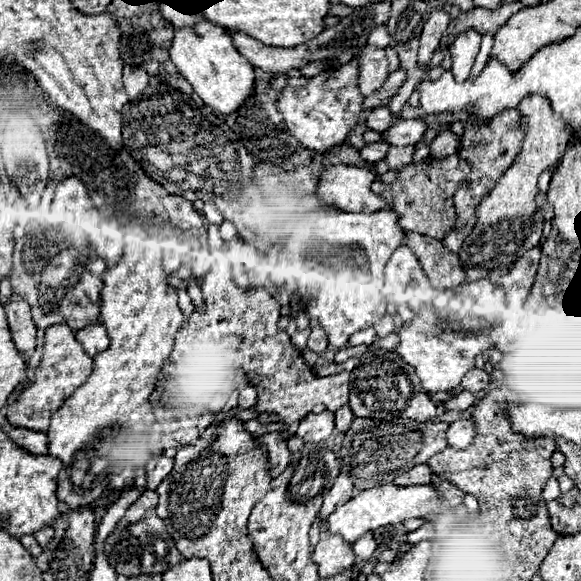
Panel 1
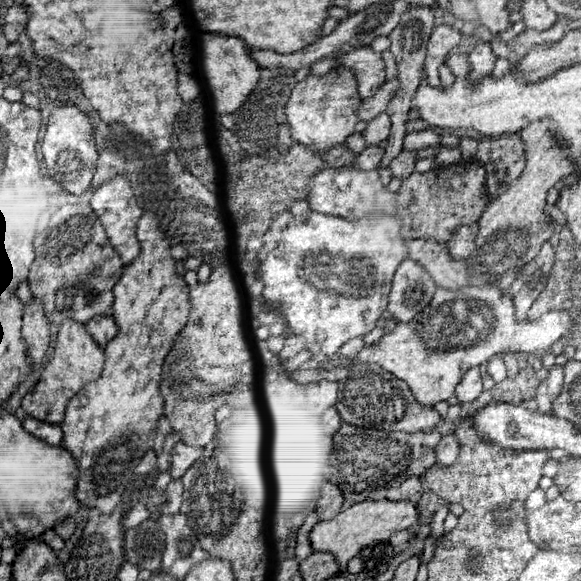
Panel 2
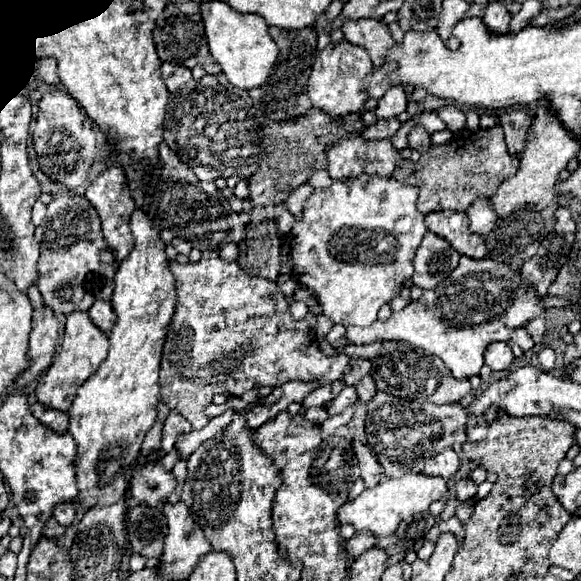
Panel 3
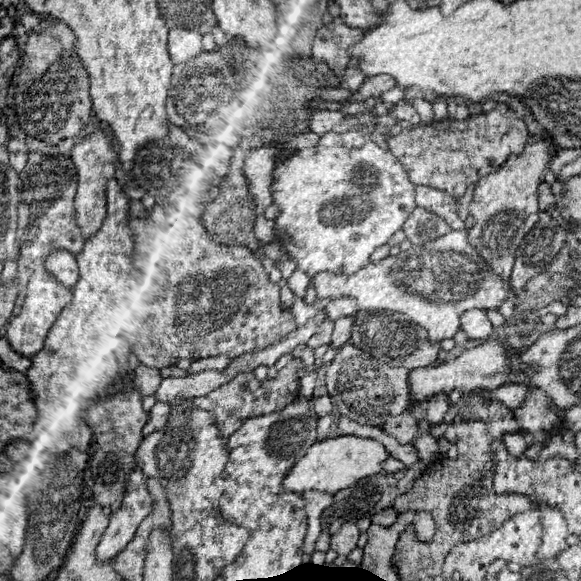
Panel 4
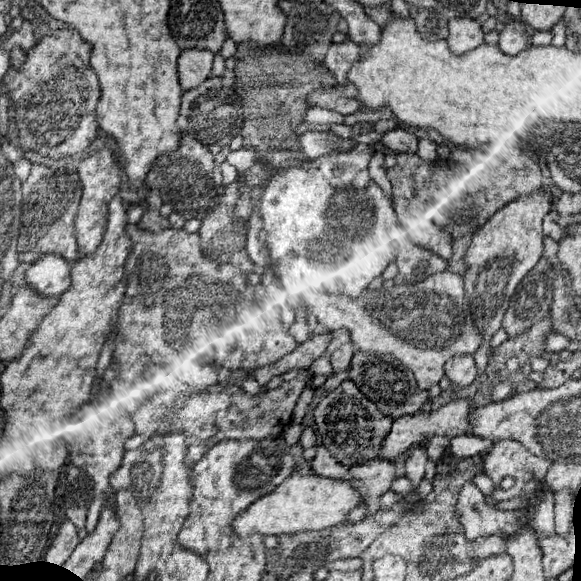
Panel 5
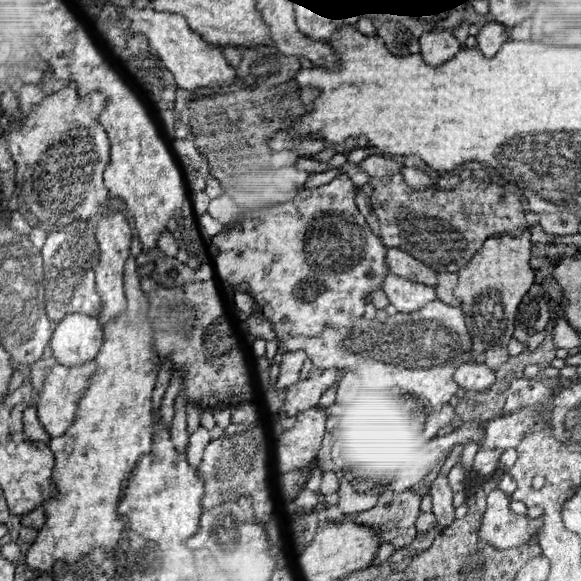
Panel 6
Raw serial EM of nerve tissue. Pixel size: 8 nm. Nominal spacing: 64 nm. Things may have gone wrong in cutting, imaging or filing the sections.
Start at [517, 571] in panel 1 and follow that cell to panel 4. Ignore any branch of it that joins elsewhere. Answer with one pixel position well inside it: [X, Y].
[461, 499]

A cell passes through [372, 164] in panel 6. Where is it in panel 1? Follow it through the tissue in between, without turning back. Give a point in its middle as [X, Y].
[399, 157]

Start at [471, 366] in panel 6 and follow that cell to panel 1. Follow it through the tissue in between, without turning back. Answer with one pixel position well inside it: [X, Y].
[475, 381]

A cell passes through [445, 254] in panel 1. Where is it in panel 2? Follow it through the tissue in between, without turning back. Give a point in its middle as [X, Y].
[433, 256]

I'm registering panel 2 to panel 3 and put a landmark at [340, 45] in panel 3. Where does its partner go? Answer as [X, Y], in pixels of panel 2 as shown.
[322, 70]

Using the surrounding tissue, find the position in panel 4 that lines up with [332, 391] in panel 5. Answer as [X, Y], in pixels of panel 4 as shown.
[337, 357]

